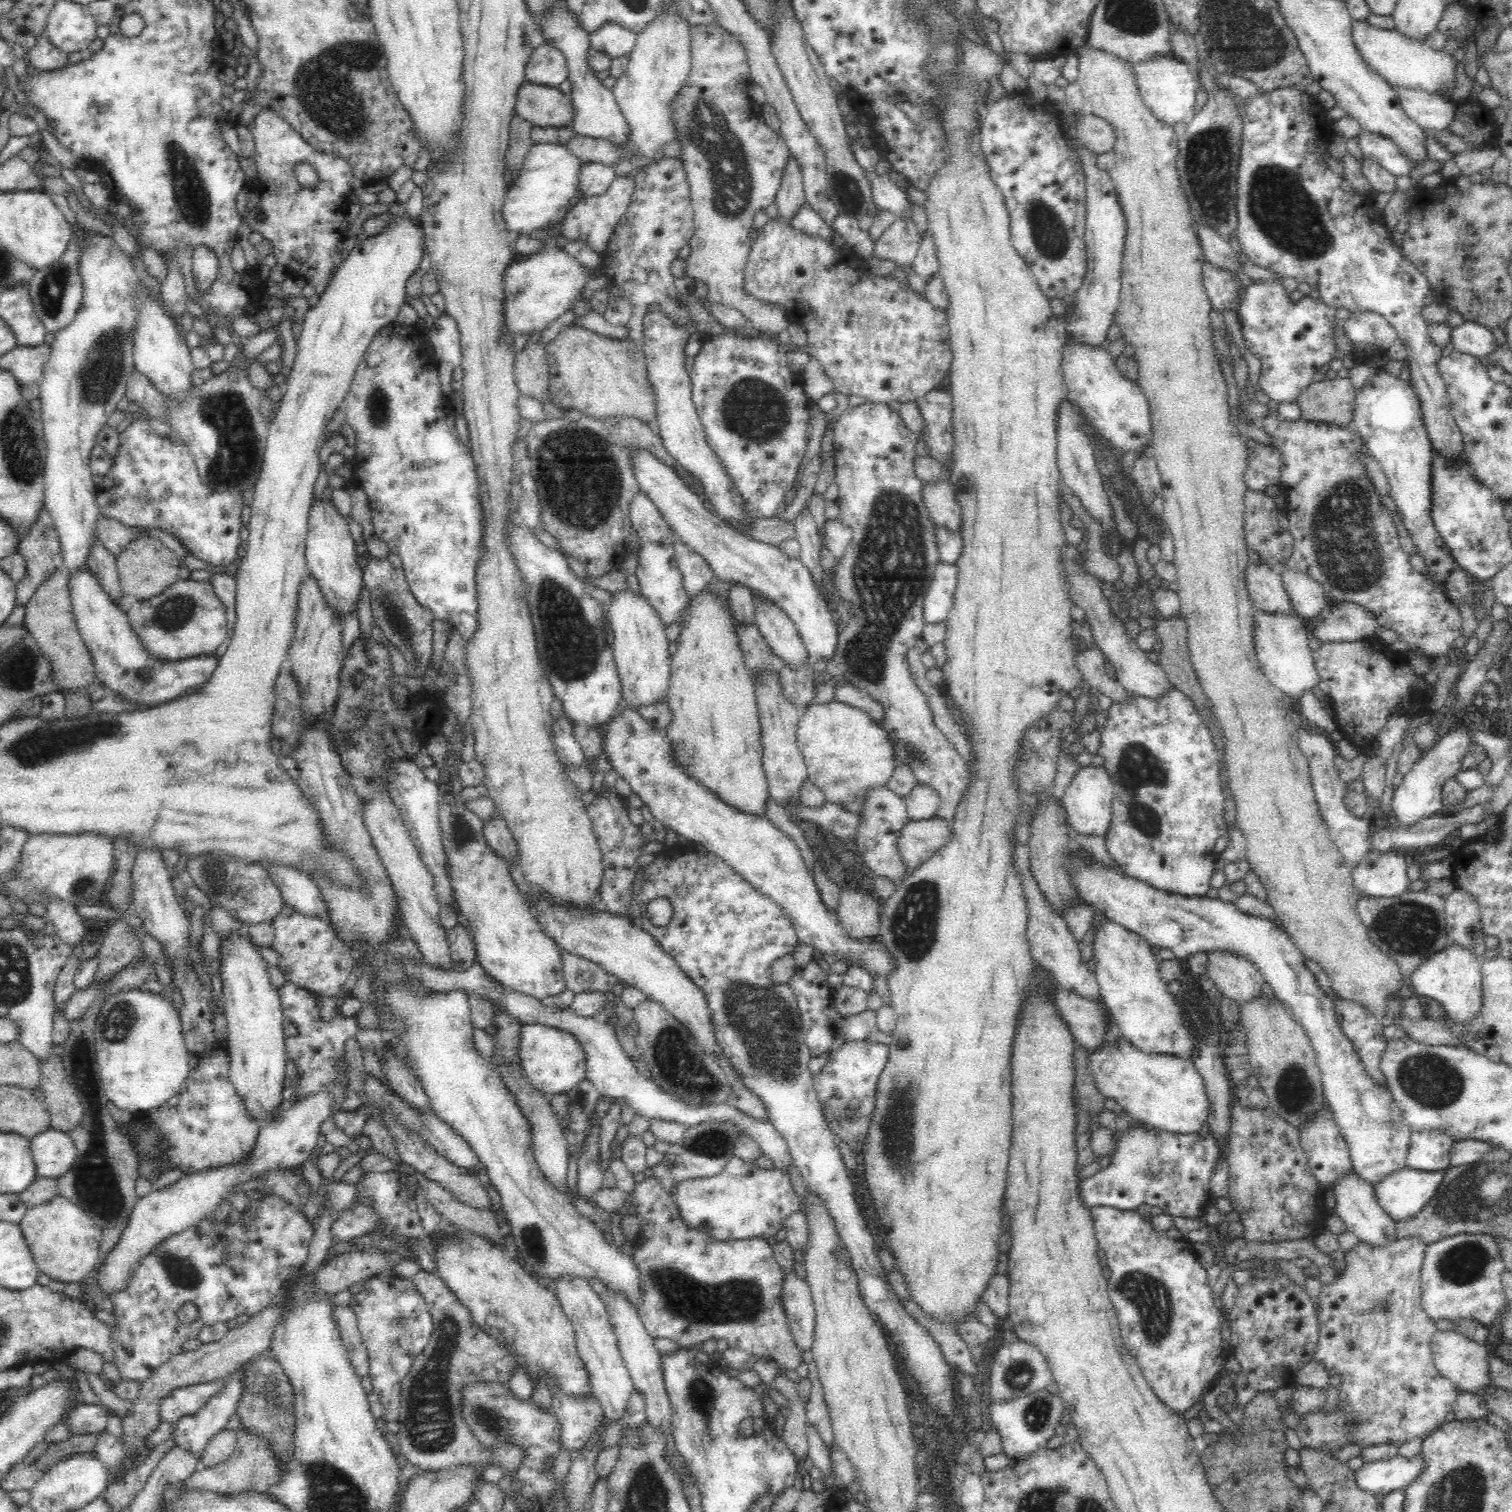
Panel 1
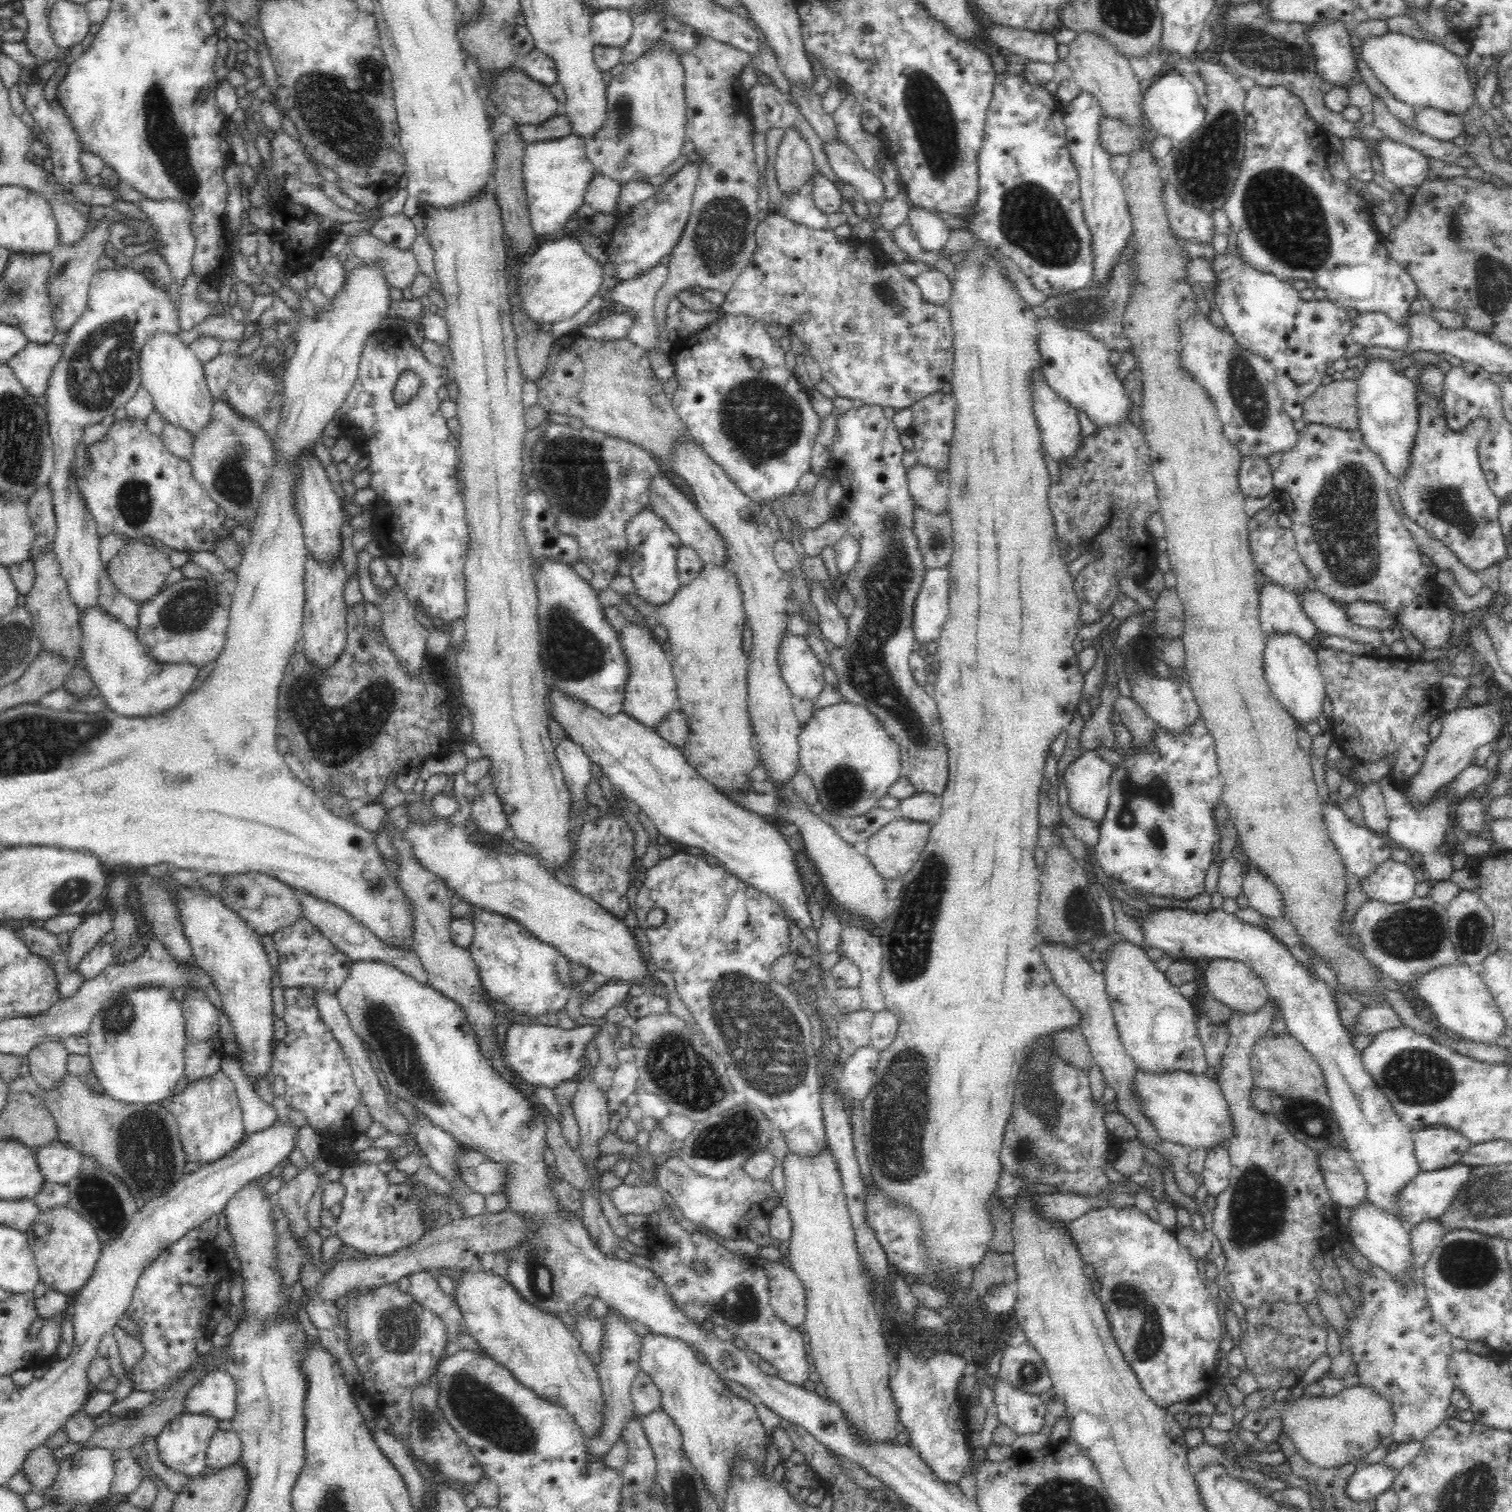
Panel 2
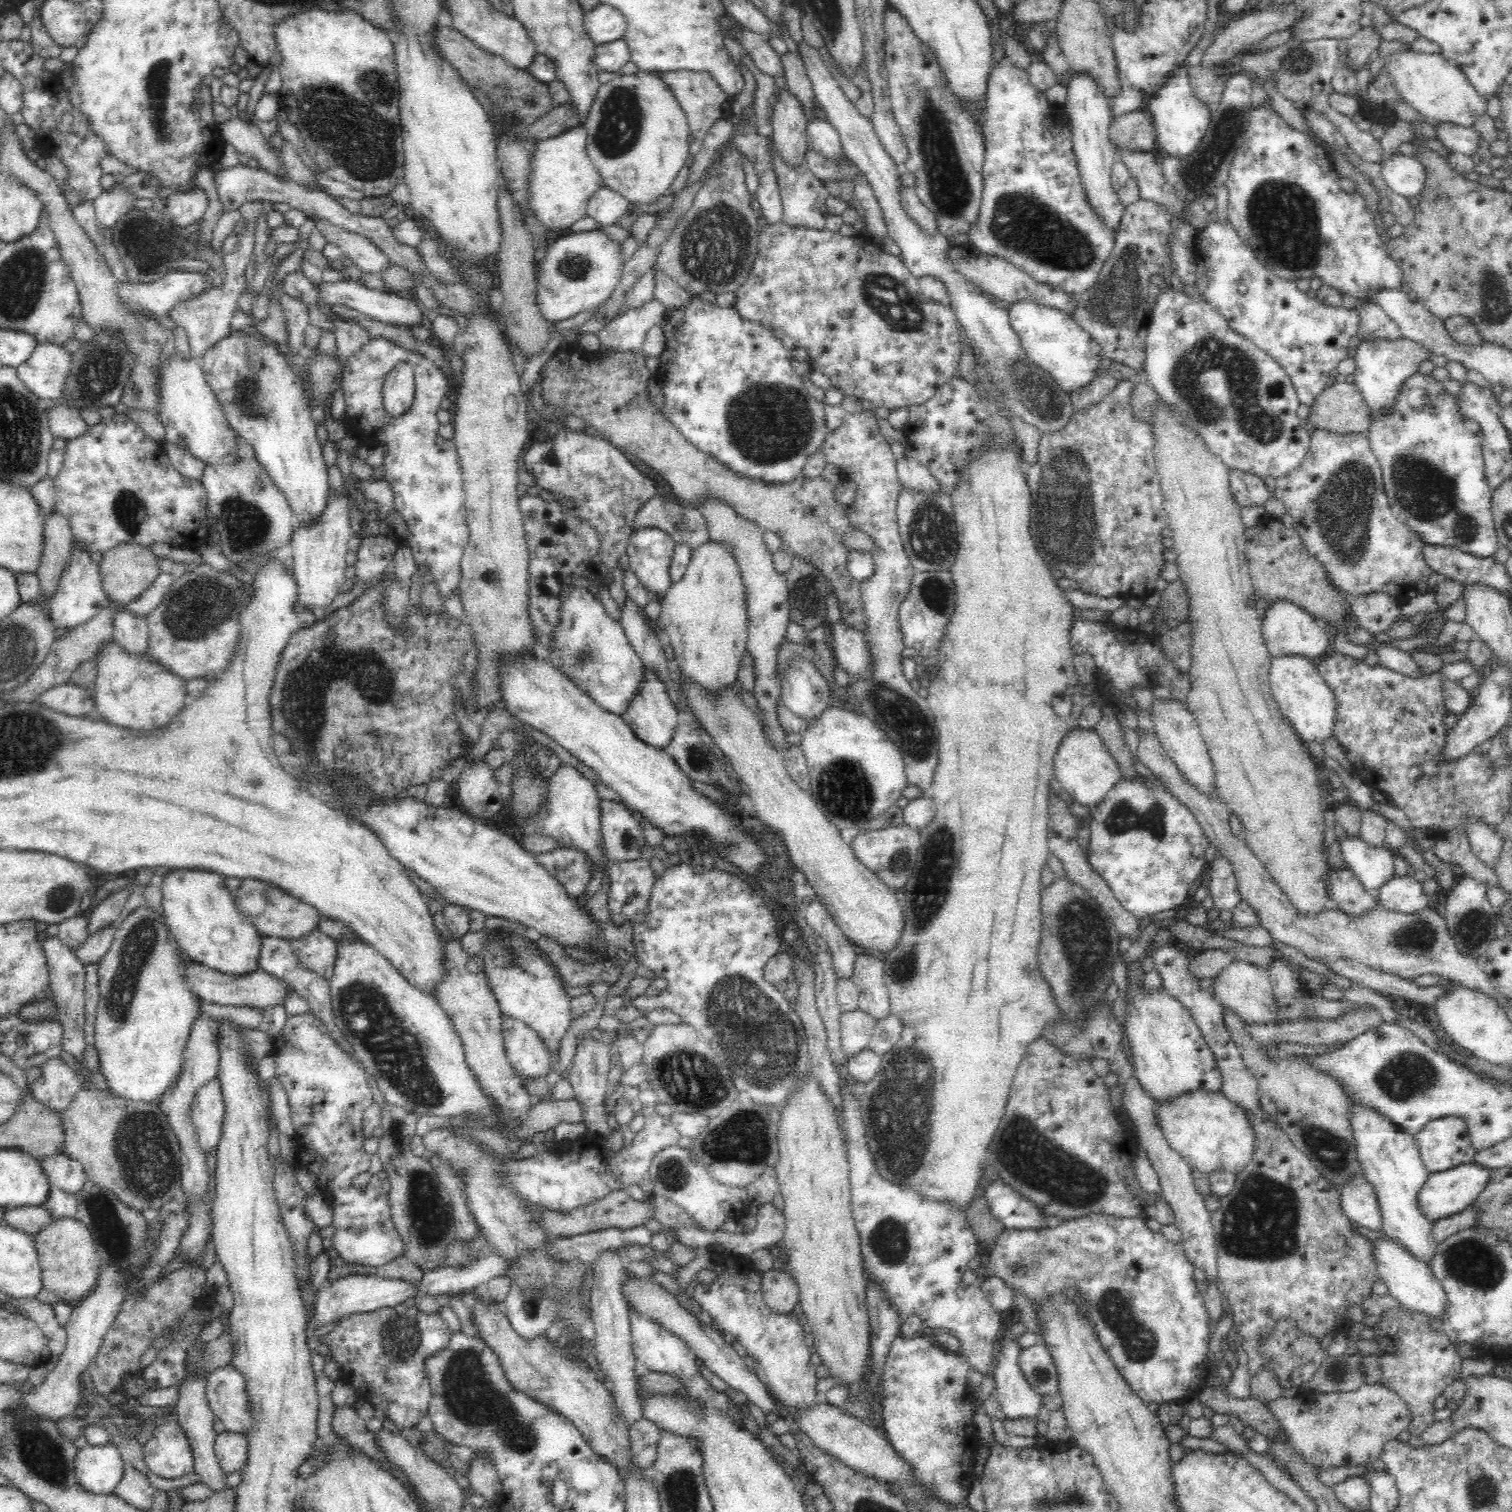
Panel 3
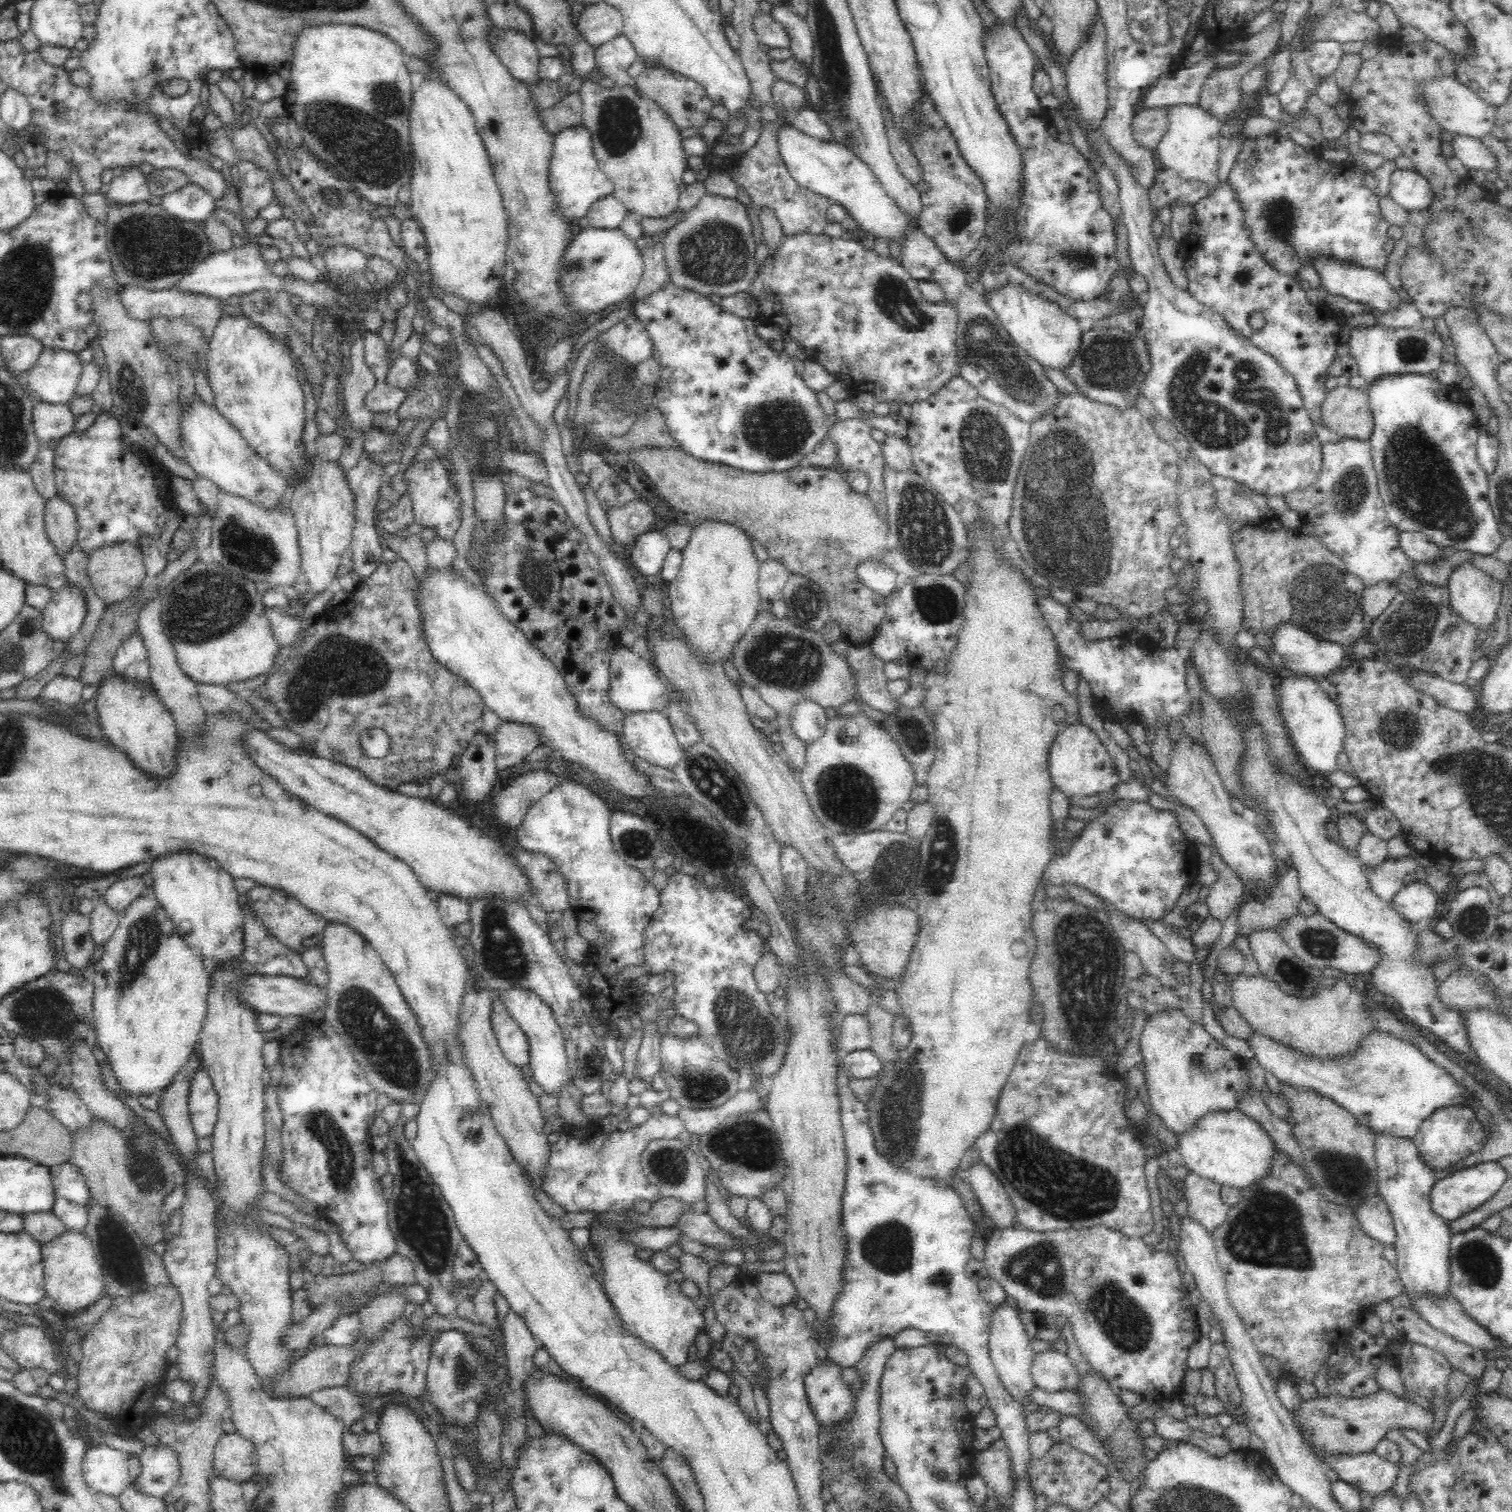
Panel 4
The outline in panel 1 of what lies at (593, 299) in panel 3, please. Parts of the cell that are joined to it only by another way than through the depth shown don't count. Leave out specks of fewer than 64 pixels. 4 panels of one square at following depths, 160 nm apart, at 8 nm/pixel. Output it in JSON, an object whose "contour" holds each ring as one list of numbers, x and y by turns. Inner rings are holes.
{"contour":[[563,248,534,253,526,260,511,264,503,277,505,333,516,330,529,336,537,331,543,332,558,319,566,319,590,278,587,266,578,263]]}

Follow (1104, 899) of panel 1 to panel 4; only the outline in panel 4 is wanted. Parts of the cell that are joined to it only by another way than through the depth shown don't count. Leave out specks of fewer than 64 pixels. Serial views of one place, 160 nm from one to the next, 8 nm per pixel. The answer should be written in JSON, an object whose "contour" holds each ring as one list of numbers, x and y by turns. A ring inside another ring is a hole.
{"contour":[[1382,1133,1374,1135,1379,1195,1392,1213,1396,1229,1398,1262,1395,1270,1403,1287,1401,1295,1412,1300,1450,1296,1450,1244,1454,1232,1450,1231,1450,1221,1438,1217,1431,1206,1430,1195,1436,1177,1422,1163,1412,1139]]}

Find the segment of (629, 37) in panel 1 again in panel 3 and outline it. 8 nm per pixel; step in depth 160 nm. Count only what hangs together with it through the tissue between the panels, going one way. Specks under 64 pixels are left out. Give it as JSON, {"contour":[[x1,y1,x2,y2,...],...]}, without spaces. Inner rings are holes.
{"contour":[[602,2,584,12,583,25,597,46,623,38,626,32,626,18,622,12]]}

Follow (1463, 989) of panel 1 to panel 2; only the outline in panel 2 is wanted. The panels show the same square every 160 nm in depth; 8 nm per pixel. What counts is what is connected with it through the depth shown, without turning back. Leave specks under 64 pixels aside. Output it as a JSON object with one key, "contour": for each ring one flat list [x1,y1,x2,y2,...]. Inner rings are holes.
{"contour":[[1466,963,1444,965,1419,976,1415,993,1426,1000,1433,1015,1440,1022,1441,1030,1450,1030,1460,1038,1474,1043,1484,1043,1487,1048,1495,1049,1496,1039,1505,1031,1506,1019,1483,983,1476,968]]}

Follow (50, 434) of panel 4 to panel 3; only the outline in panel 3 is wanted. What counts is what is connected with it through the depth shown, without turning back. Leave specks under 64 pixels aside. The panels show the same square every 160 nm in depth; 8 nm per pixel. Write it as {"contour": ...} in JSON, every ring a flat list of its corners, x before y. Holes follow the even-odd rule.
{"contour":[[60,401,50,406,45,404,44,413,54,438,72,439,86,432,88,428,77,410,72,410,70,406]]}

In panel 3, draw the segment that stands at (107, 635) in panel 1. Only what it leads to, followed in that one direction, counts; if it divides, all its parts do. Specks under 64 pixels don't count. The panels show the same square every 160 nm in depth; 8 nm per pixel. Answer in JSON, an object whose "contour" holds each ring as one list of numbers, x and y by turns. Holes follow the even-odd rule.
{"contour":[[110,640,97,653,94,716,131,732,164,730,189,700,186,683,187,680,166,669,148,652,130,655]]}

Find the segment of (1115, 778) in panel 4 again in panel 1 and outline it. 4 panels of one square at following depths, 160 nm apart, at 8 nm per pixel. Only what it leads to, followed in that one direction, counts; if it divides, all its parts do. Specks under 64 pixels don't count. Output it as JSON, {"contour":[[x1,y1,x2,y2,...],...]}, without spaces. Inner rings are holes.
{"contour":[[1084,766,1066,787,1062,807,1067,824,1080,834,1105,836,1113,812,1114,787,1104,766]]}

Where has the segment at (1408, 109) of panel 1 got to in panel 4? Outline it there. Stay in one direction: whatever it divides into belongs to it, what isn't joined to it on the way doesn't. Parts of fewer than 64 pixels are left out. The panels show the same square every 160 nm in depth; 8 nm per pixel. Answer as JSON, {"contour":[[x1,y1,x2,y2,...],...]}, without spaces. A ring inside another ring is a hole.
{"contour":[[1456,135,1451,142,1451,145,1454,151,1454,157,1460,158,1462,164,1467,166,1469,169,1484,170,1486,172,1496,171,1502,174,1496,155,1486,145,1484,145,1480,139]]}

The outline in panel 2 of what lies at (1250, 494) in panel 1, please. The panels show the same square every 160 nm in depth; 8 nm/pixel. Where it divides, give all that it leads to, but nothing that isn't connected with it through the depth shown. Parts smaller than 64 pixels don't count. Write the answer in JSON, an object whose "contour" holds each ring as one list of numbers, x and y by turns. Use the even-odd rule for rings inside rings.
{"contour":[[1269,509,1255,513,1249,518,1249,549,1255,570,1260,571,1270,583,1282,585,1300,596,1312,588,1311,574,1296,550,1295,536,1290,529,1280,527,1276,513]]}

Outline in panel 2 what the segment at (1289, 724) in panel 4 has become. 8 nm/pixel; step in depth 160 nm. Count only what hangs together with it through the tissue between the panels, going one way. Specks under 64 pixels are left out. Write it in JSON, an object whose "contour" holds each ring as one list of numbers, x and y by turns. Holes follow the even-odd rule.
{"contour":[[1286,633,1269,636,1265,640,1263,653,1265,678,1274,696,1292,714,1300,728,1304,729,1309,722,1316,722,1322,716,1322,705,1327,694,1314,650,1300,637]]}

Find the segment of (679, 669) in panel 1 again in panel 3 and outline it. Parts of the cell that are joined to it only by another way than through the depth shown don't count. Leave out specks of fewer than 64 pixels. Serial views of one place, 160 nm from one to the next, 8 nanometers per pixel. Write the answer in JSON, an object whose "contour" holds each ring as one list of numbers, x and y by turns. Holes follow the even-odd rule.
{"contour":[[709,539,695,548,690,556,690,562,678,582,671,583,668,591,662,597,661,613,655,624,664,628,670,636,674,659,679,664,681,672,688,678,695,680,710,694,732,686,740,671,744,653,747,651,748,613,746,606,746,587,742,580,741,568,727,544]]}

